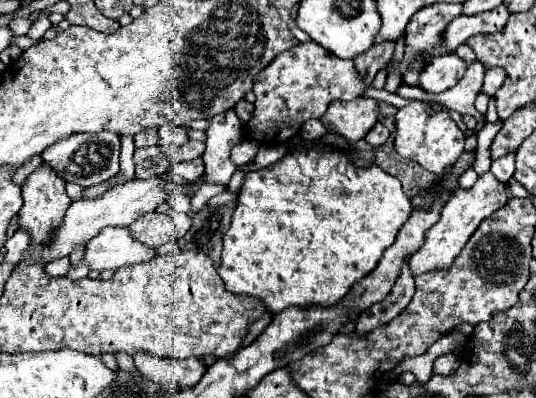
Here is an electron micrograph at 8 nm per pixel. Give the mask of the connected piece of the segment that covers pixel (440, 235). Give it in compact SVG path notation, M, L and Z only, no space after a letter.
M487 172L487 174L479 176L479 182L473 188L469 188L469 190L457 188L453 192L453 196L449 198L449 202L443 206L443 212L441 212L439 222L433 224L427 230L425 244L411 256L411 260L409 260L411 274L417 276L417 274L423 274L423 272L433 270L433 268L449 268L451 262L455 260L455 256L461 252L461 248L471 238L471 234L477 230L477 226L487 216L491 216L493 212L497 212L503 204L507 204L507 200L509 200L507 184L505 182L499 182L493 176L493 172Z

